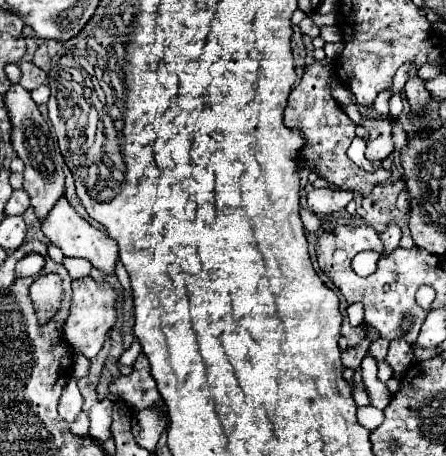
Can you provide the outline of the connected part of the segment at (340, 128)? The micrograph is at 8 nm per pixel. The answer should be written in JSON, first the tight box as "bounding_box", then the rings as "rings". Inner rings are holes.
{"bounding_box":[284,59,390,197],"rings":[[[330,59],[312,61],[306,65],[302,81],[292,89],[288,97],[288,107],[284,111],[284,121],[290,129],[300,129],[306,135],[306,149],[302,151],[302,165],[310,165],[318,171],[320,177],[330,181],[340,189],[350,189],[360,197],[368,197],[376,185],[388,183],[390,171],[384,167],[374,169],[372,173],[354,165],[346,151],[354,139],[354,121],[344,113],[344,109],[332,99],[328,79],[334,75],[334,63]]]}

